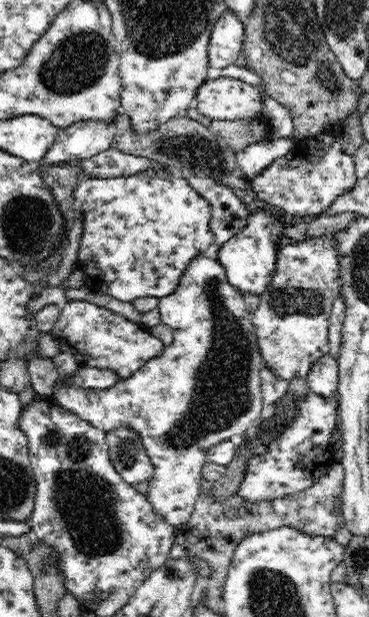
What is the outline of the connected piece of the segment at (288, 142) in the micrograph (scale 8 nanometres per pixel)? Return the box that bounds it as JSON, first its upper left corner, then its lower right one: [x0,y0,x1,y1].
[235,131,292,180]

